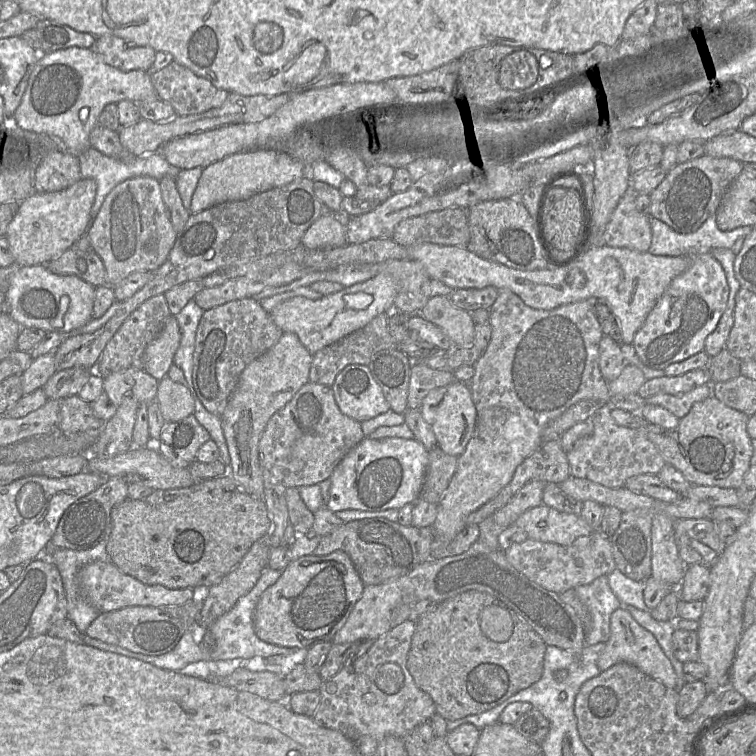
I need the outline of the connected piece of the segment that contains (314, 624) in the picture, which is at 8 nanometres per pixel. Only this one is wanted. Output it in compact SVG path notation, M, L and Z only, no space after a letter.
M334 551L327 555L304 555L291 560L277 581L257 601L253 615L255 634L264 642L286 648L308 649L316 643L332 641L346 623L364 587L350 557L344 551Z

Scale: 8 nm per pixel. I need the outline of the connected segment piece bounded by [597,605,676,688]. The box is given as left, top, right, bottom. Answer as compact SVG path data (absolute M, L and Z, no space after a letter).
M623 605L611 614L610 637L606 642L604 651L597 660L597 666L600 672L603 672L619 662L636 666L642 672L669 688L676 687L674 668L656 638L651 632L642 627Z

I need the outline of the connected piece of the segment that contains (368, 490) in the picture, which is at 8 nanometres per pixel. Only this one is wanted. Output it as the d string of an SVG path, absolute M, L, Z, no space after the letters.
M364 438L335 467L326 507L332 512L347 509L385 511L414 504L419 498L427 467L428 451L415 438Z

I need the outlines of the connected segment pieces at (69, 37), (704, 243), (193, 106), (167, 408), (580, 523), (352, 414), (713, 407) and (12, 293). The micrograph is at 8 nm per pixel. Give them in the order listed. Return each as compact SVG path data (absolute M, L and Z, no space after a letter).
M40 19L35 29L41 39L40 54L70 47L90 48L97 38L90 33L76 31L66 24L50 19Z
M716 214L709 216L694 232L682 234L666 223L651 217L652 241L648 252L657 256L695 256L711 253L715 248L731 248L734 255L743 247L744 238L755 227L741 226L722 231L717 226Z
M175 60L150 74L158 98L169 103L179 116L200 114L220 107L230 94Z
M168 376L159 380L156 399L166 423L194 414L194 399L188 387Z
M545 504L525 511L515 520L514 524L522 528L528 538L559 545L571 545L577 538L589 536L595 531L580 515L561 512Z
M347 365L338 373L331 389L341 412L360 423L390 409L367 365Z
M714 395L693 404L676 428L644 423L643 431L657 447L666 464L680 471L692 485L737 489L748 472L753 454L747 432L749 416L733 409Z
M46 264L13 266L5 298L10 315L22 328L36 327L45 332L68 333L93 319L95 287L75 275L55 274Z

